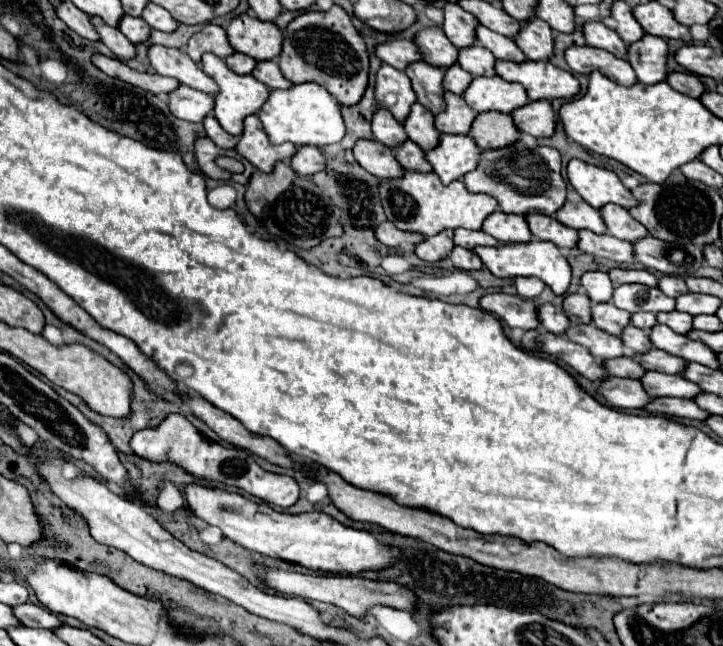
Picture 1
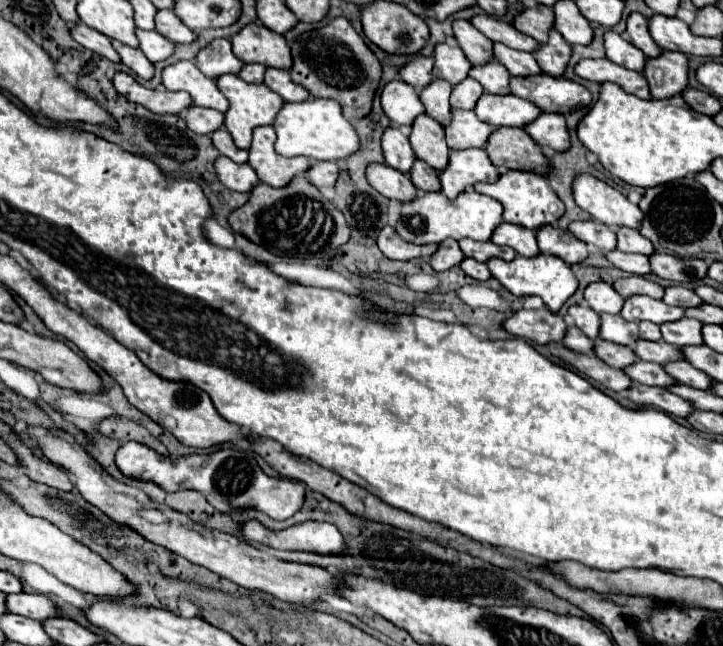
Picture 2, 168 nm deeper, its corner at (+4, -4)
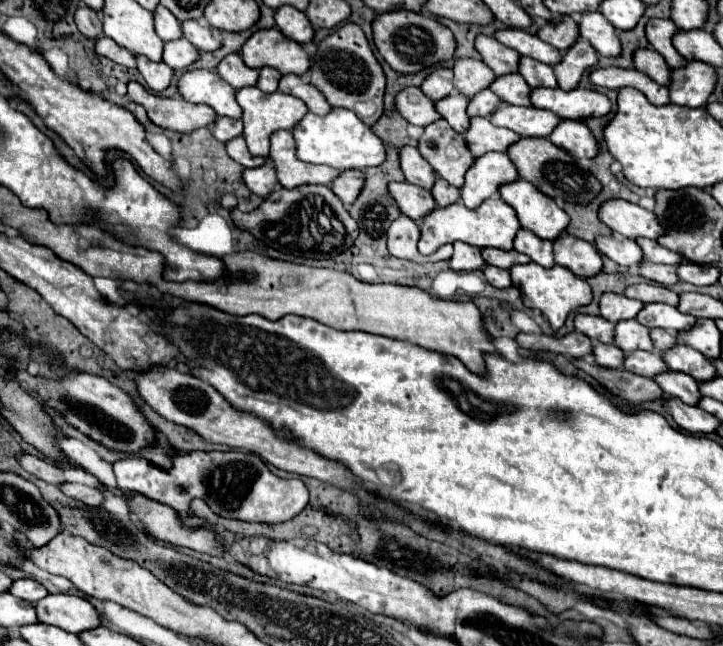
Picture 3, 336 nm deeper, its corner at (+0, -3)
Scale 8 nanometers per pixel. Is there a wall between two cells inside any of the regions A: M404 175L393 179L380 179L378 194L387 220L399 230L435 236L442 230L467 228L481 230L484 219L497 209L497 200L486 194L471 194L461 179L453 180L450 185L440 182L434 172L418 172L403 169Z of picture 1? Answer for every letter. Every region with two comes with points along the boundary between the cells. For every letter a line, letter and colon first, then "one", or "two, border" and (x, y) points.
A: one

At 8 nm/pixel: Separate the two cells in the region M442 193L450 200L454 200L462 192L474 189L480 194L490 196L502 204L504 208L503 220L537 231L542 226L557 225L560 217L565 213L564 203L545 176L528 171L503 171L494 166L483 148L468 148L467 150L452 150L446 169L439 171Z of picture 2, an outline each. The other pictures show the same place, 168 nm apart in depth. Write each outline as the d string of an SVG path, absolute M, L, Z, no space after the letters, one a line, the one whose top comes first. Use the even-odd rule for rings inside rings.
M483 148L452 150L446 169L439 171L442 193L454 200L462 192L474 189L479 183L494 183L504 173L494 166Z
M507 170L498 181L476 184L474 190L502 204L504 221L531 230L537 231L542 226L557 225L559 218L565 213L565 205L550 186L549 179L532 172Z

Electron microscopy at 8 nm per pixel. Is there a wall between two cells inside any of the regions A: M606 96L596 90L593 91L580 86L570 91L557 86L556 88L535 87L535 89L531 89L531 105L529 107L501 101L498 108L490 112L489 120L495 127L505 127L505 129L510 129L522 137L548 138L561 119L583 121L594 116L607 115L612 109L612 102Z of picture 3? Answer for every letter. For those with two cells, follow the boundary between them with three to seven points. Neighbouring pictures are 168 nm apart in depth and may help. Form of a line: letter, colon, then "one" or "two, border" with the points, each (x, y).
A: two, border (531, 103), (533, 106), (551, 110), (560, 119)

